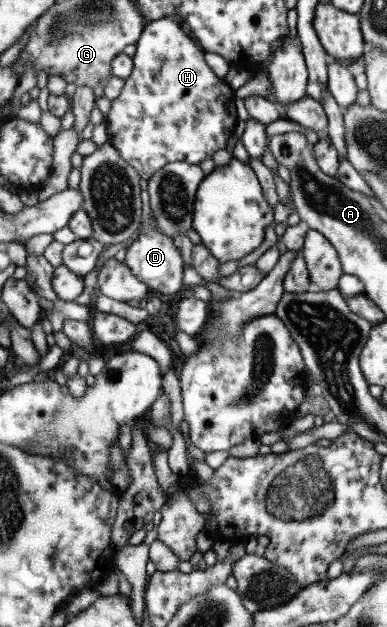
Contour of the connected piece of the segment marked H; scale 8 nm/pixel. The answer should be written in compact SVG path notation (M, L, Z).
M170 17L150 21L142 29L135 46L136 51L130 58L130 76L123 81L120 94L110 100L110 109L101 126L106 129L110 147L116 149L120 159L126 161L140 178L148 181L164 165L174 161L198 165L210 159L214 152L226 149L226 139L237 121L235 91L208 68L203 59L204 52L182 31L181 25Z

